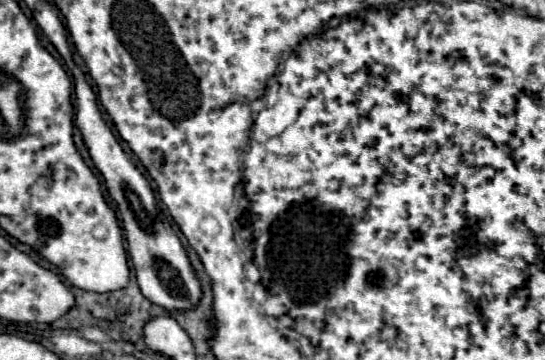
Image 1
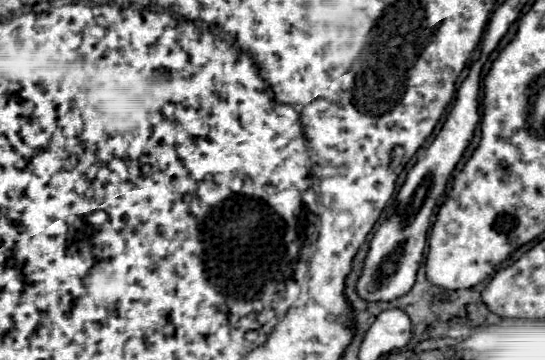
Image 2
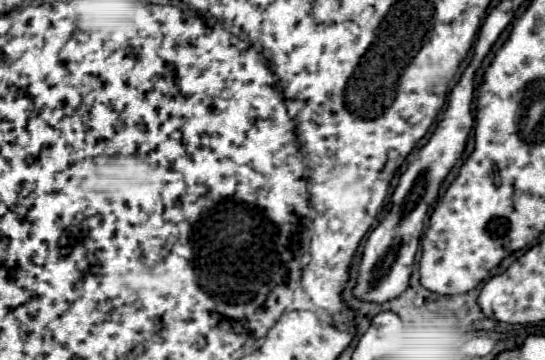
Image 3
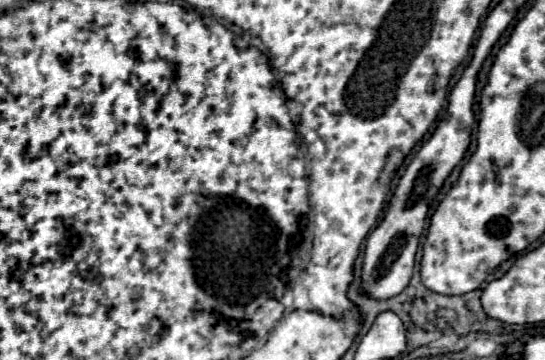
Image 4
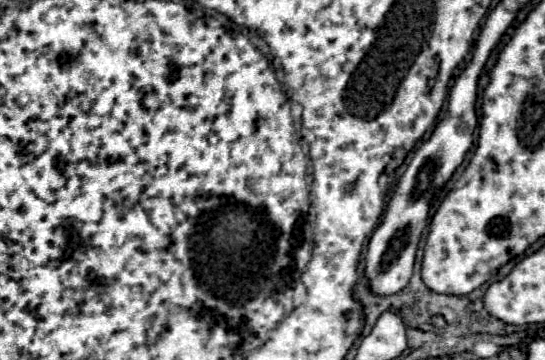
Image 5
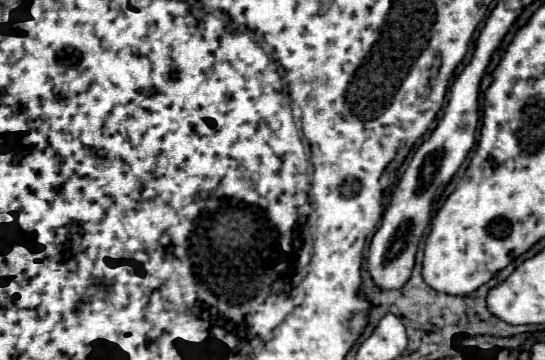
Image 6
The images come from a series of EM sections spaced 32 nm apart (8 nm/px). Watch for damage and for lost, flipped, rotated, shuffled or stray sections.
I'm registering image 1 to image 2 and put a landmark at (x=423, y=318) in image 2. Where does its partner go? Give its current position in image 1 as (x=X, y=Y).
(x=129, y=322)

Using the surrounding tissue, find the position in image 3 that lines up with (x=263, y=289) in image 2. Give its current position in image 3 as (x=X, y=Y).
(x=255, y=293)

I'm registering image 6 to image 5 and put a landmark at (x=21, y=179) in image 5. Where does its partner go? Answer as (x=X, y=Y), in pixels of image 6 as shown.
(x=21, y=179)

